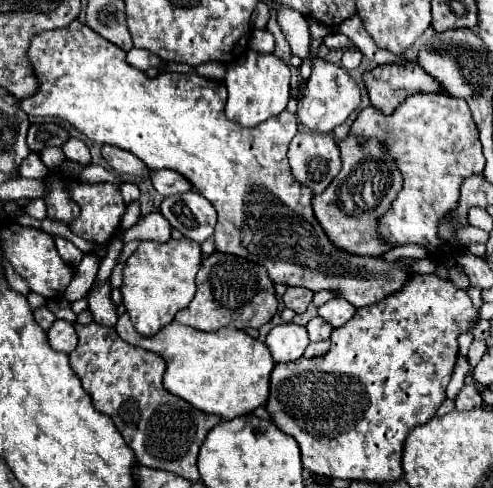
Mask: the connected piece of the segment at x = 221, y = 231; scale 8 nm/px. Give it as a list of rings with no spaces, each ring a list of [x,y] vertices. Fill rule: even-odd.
[[[78,19],[66,25],[66,29],[34,35],[28,49],[28,61],[34,69],[38,91],[20,101],[24,113],[28,117],[66,121],[98,145],[114,145],[134,153],[154,171],[172,169],[184,175],[198,193],[210,199],[218,211],[218,223],[214,231],[216,251],[240,255],[264,265],[274,283],[286,283],[290,287],[300,285],[310,291],[340,291],[340,295],[356,309],[380,301],[408,281],[410,273],[402,269],[398,261],[386,263],[380,257],[350,255],[336,249],[326,239],[312,213],[312,191],[296,183],[290,173],[288,145],[298,127],[296,117],[290,111],[282,111],[278,117],[272,117],[258,127],[240,127],[238,123],[228,121],[224,115],[224,81],[208,81],[196,73],[162,73],[154,79],[148,79],[144,71],[126,63],[126,55],[120,47],[100,37]]]

